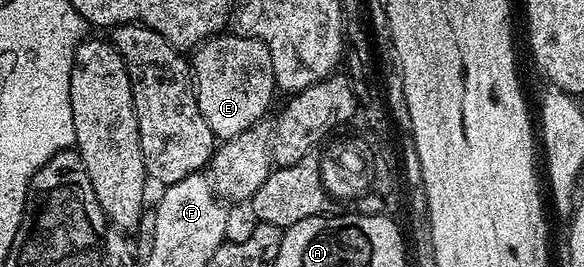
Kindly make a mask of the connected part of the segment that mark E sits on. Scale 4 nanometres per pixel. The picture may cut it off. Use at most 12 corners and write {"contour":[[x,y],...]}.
{"contour":[[217,34],[190,56],[196,105],[220,142],[261,123],[270,50]]}

